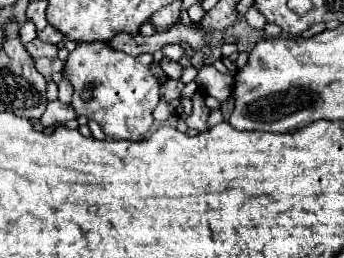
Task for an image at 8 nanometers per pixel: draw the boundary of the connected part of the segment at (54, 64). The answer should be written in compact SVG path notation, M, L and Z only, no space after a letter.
M40 57L36 59L36 69L44 75L44 77L50 77L52 73L56 71L62 71L62 61L60 59L46 59L46 57Z

